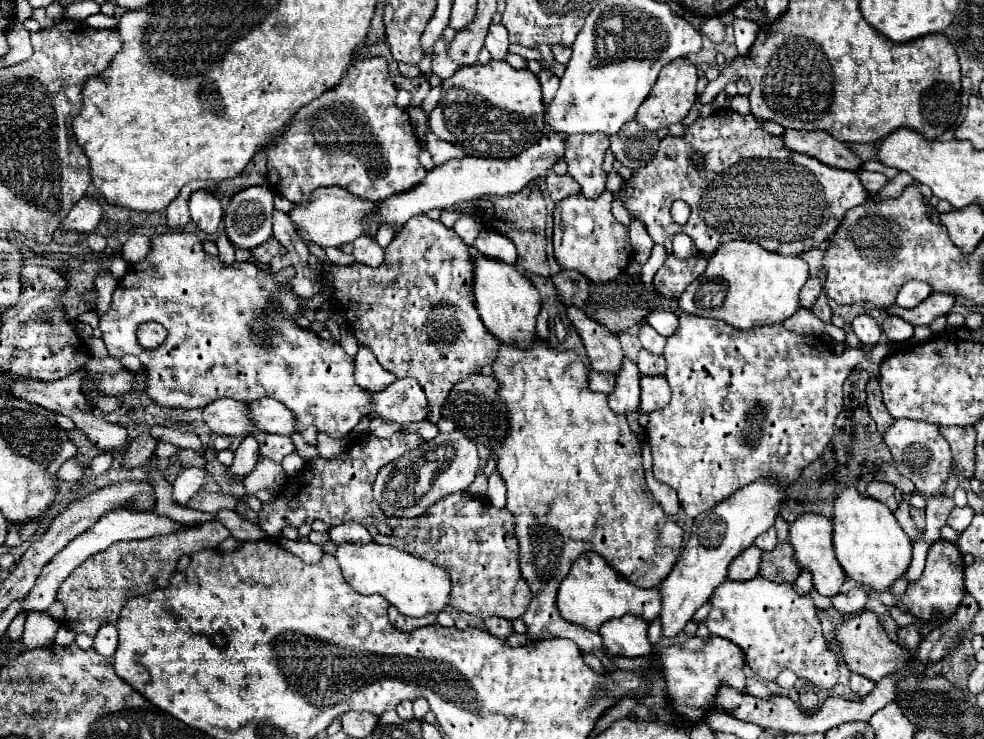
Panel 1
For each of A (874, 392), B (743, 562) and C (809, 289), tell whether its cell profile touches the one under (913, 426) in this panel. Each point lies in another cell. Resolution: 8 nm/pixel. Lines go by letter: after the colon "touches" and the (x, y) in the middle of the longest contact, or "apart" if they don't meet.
A: touches (888, 426)
B: apart
C: apart

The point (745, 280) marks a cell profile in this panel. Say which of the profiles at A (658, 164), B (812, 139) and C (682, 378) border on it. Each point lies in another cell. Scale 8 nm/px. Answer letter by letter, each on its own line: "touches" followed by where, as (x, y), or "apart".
A: touches (729, 241)
B: apart
C: touches (728, 323)

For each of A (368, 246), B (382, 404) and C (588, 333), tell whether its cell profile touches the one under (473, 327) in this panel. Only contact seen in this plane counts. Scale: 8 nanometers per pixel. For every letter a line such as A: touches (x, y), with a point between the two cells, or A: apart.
A: touches (370, 266)
B: touches (424, 391)
C: apart

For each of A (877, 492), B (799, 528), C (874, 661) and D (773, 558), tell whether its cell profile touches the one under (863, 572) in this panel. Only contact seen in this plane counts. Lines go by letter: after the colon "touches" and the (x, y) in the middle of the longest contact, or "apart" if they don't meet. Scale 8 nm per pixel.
A: touches (879, 500)
B: touches (834, 550)
C: apart
D: apart

